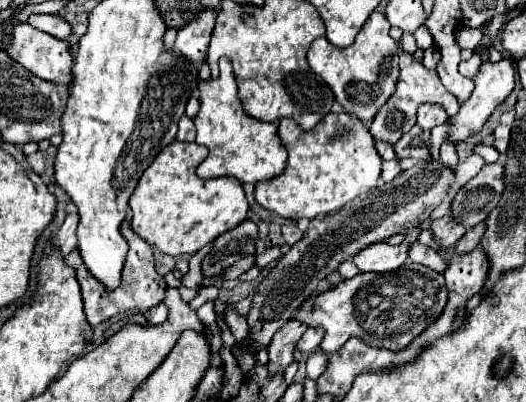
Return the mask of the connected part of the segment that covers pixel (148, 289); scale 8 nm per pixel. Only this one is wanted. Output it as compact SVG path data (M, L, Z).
M124 220L122 222L122 228L120 228L122 236L126 238L130 250L128 250L128 256L126 256L126 262L124 262L124 268L122 268L122 284L120 288L116 290L106 290L106 286L102 286L96 278L92 278L92 274L86 270L82 258L80 258L80 252L78 248L72 250L68 256L66 256L66 262L68 266L76 268L76 276L78 276L78 282L82 286L82 296L84 296L84 304L86 304L86 318L92 326L98 326L100 322L112 318L114 314L120 314L120 312L128 312L128 310L136 310L136 312L146 312L150 310L152 306L158 306L164 296L166 296L166 282L164 278L156 272L156 266L154 266L154 252L152 252L152 246L144 240L140 240L132 228L130 228L130 222Z

